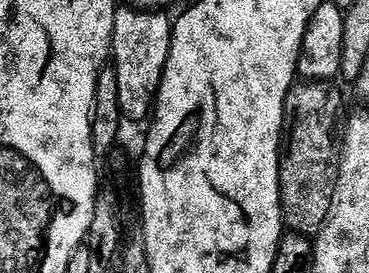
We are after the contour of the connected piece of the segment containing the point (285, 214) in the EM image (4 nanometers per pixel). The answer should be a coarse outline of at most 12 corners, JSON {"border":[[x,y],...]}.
{"border":[[329,81],[287,93],[281,217],[317,236],[333,204],[333,122],[341,95]]}

